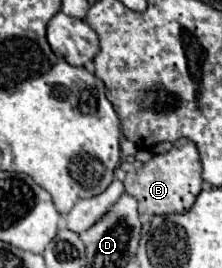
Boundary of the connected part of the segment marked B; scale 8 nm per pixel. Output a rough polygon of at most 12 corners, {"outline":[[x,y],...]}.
{"outline":[[178,139],[124,187],[140,213],[190,211],[202,191],[196,143]]}

